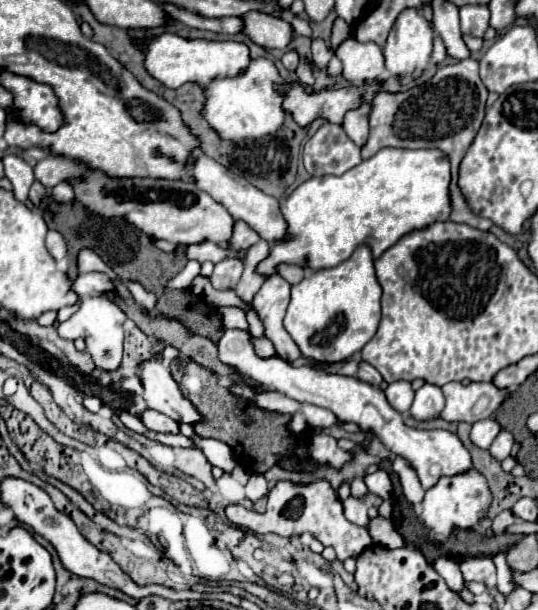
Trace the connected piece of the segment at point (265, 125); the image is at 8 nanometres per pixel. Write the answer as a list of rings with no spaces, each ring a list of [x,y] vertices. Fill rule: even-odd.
[[[266,57],[252,59],[252,63],[248,63],[248,71],[240,71],[240,75],[232,79],[216,79],[216,83],[208,83],[208,87],[204,87],[206,101],[202,117],[210,129],[220,135],[220,139],[232,143],[240,143],[240,139],[248,137],[262,139],[264,135],[274,135],[286,119],[286,111],[282,107],[286,93],[274,89],[276,85],[286,85],[286,79],[278,73],[276,65]]]

